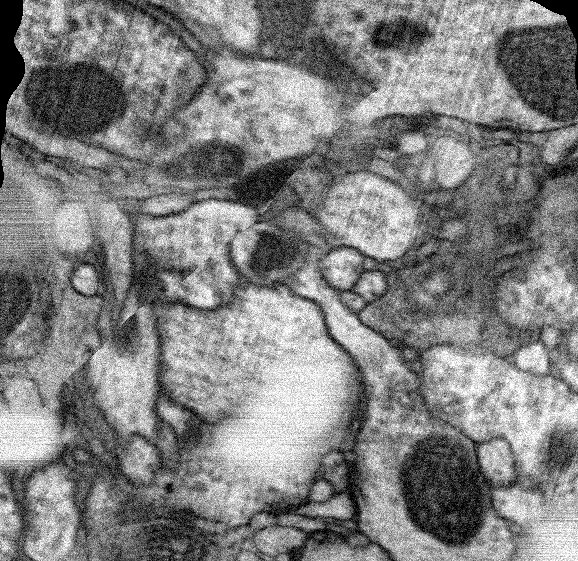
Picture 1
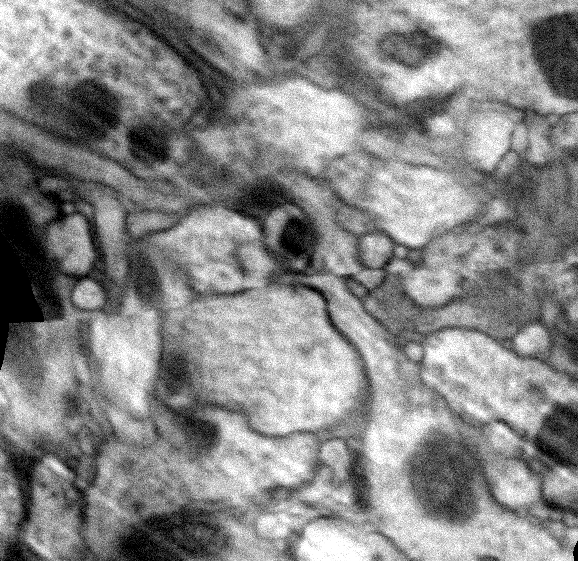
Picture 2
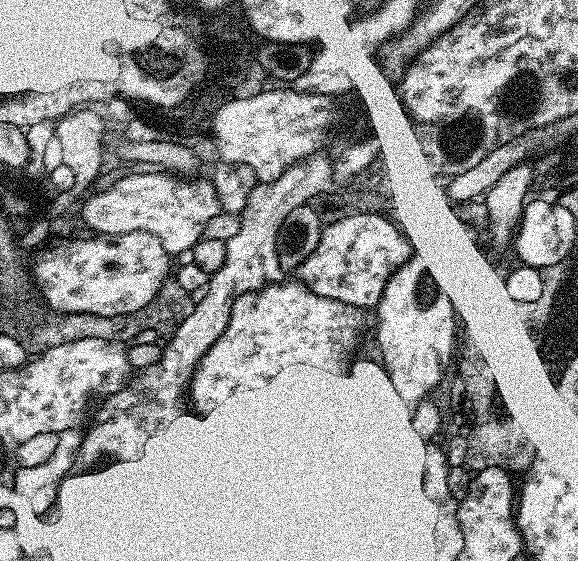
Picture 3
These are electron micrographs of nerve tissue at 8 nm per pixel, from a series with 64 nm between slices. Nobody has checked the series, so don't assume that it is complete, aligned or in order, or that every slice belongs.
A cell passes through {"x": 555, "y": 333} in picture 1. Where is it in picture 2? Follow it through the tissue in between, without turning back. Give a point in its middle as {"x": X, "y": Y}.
{"x": 550, "y": 310}

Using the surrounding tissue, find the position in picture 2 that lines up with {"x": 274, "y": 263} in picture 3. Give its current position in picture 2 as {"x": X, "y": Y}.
{"x": 313, "y": 260}

